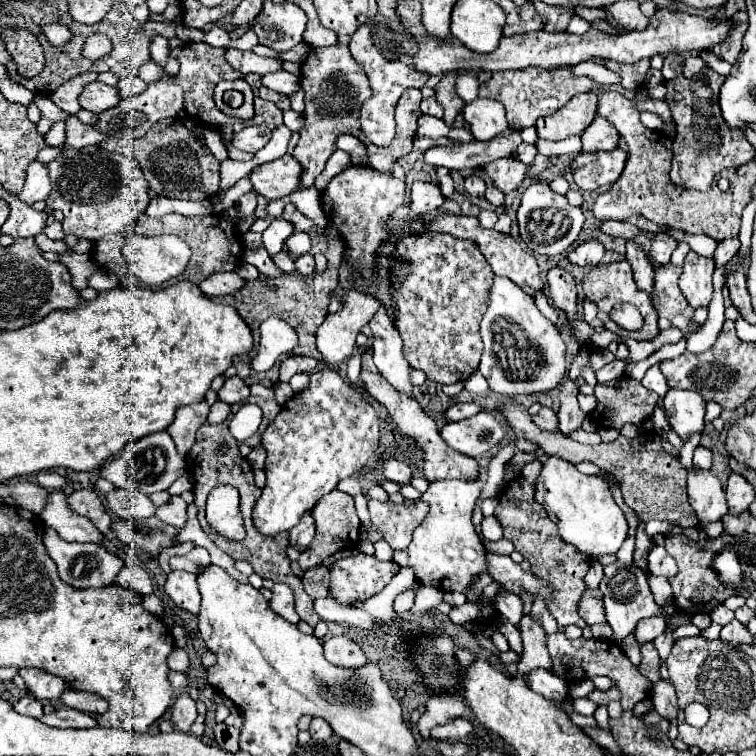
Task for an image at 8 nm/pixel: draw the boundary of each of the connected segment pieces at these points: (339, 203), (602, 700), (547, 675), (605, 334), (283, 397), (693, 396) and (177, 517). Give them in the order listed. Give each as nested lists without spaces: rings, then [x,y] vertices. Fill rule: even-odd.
[[[348,166],[334,180],[330,180],[322,194],[322,210],[326,218],[340,232],[346,244],[348,260],[352,266],[354,260],[358,262],[366,280],[372,280],[372,264],[378,246],[392,236],[386,226],[386,218],[404,204],[404,192],[404,182],[398,182],[392,174],[382,174],[372,166]]]
[[[610,688],[610,690],[592,690],[588,694],[588,698],[594,702],[594,704],[602,704],[602,706],[608,706],[608,702],[612,700],[620,700],[620,692],[616,688]]]
[[[532,670],[530,674],[524,676],[526,684],[530,686],[530,690],[542,694],[546,700],[556,700],[562,702],[566,698],[566,690],[568,690],[568,682],[564,678],[558,678],[556,674],[548,672],[548,670]]]
[[[592,329],[591,339],[599,349],[607,348],[612,341],[618,342],[617,337],[619,336],[614,334],[610,330],[596,332],[594,329]]]
[[[278,382],[278,384],[274,386],[274,392],[276,392],[276,402],[278,402],[280,406],[294,396],[294,390],[290,388],[290,384],[282,384],[282,382]]]
[[[668,390],[664,406],[670,416],[670,424],[684,440],[692,432],[704,430],[704,406],[706,402],[696,390]]]
[[[172,496],[166,504],[158,506],[156,516],[166,524],[172,524],[176,528],[184,528],[184,524],[186,524],[186,506],[188,504],[182,500],[182,496]]]

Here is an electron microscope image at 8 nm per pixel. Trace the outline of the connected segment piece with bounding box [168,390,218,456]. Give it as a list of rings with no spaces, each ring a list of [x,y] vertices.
[[[208,390],[206,398],[202,402],[190,404],[190,406],[182,406],[182,408],[176,410],[176,418],[168,426],[168,434],[174,438],[178,454],[182,454],[182,456],[188,454],[190,446],[196,440],[196,430],[202,426],[202,422],[206,422],[210,406],[216,400],[218,400],[218,394],[214,390]]]

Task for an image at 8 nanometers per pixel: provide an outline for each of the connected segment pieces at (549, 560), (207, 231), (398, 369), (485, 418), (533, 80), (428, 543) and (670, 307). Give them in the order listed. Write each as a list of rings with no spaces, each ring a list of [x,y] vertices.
[[[538,460],[534,462],[528,462],[522,470],[522,474],[512,480],[504,492],[524,492],[520,494],[520,506],[516,506],[506,494],[500,498],[496,510],[494,510],[494,518],[500,522],[502,530],[504,530],[504,538],[512,540],[516,550],[532,564],[532,574],[536,578],[544,578],[544,582],[550,582],[550,588],[554,590],[554,594],[550,594],[550,598],[546,598],[546,608],[550,610],[550,614],[556,618],[558,626],[578,626],[578,628],[584,628],[586,622],[580,618],[578,614],[578,600],[584,592],[584,576],[590,568],[590,562],[588,560],[570,560],[572,554],[568,544],[564,544],[558,536],[558,528],[554,526],[554,522],[548,518],[546,510],[542,506],[538,506],[534,502],[534,484],[536,484],[536,478],[540,474],[540,468],[542,464]]]
[[[140,214],[132,234],[136,234],[136,236],[158,236],[158,234],[180,236],[190,246],[190,250],[192,250],[192,258],[190,258],[186,270],[182,272],[180,280],[190,280],[194,284],[202,282],[204,278],[208,278],[214,272],[236,270],[236,266],[242,260],[242,246],[232,244],[232,240],[236,238],[236,230],[234,230],[234,226],[228,220],[224,220],[220,216],[166,214],[162,218],[150,218],[148,214]]]
[[[380,308],[378,314],[372,318],[370,328],[374,338],[372,350],[376,368],[392,386],[396,386],[398,392],[414,398],[410,382],[410,364],[406,362],[402,352],[402,338],[384,308]]]
[[[480,410],[466,420],[446,422],[440,430],[440,436],[460,454],[482,458],[482,454],[488,454],[502,442],[504,428],[490,412]]]
[[[560,68],[560,70],[522,70],[522,72],[498,72],[492,74],[492,78],[484,84],[480,84],[480,98],[492,98],[504,104],[508,126],[512,130],[522,130],[528,126],[534,126],[538,118],[550,116],[556,110],[560,110],[572,96],[586,92],[592,88],[590,78],[576,78],[572,68]]]
[[[490,458],[480,460],[480,480],[466,482],[466,480],[440,480],[428,486],[422,494],[422,500],[430,506],[426,520],[414,530],[414,538],[406,550],[394,550],[394,562],[398,566],[408,566],[414,570],[416,580],[422,586],[436,586],[446,592],[464,592],[470,584],[472,576],[486,574],[484,554],[486,548],[472,526],[472,508],[474,500],[478,498],[486,478],[488,478],[488,464]]]
[[[672,262],[658,266],[654,270],[652,304],[658,312],[658,316],[668,318],[672,322],[672,326],[686,332],[690,318],[694,314],[694,308],[682,296],[680,288],[678,288],[678,276],[680,276],[680,270]]]

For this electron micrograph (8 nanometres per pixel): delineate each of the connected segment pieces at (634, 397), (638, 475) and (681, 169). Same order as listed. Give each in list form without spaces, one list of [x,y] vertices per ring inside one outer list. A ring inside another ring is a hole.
[[[622,376],[616,382],[598,384],[594,390],[598,406],[592,412],[592,422],[596,428],[622,428],[626,422],[640,426],[654,412],[660,396],[646,390],[638,380]]]
[[[506,404],[504,416],[510,422],[510,426],[518,438],[528,438],[528,440],[536,442],[546,454],[556,454],[560,458],[566,458],[572,464],[588,460],[588,462],[594,462],[604,472],[616,476],[616,480],[620,482],[620,488],[622,488],[624,502],[636,512],[636,516],[642,522],[666,520],[680,528],[698,526],[697,515],[688,506],[688,498],[686,498],[686,470],[682,470],[680,462],[662,448],[662,434],[648,430],[648,432],[640,432],[632,440],[618,436],[618,440],[614,440],[612,444],[588,446],[588,444],[580,444],[572,438],[566,438],[560,432],[540,430],[538,426],[534,426],[534,422],[530,420],[530,414],[520,404]]]
[[[712,68],[700,78],[684,78],[682,74],[664,82],[666,86],[666,102],[670,106],[672,118],[676,122],[676,138],[674,138],[674,160],[672,160],[672,180],[680,188],[692,190],[708,190],[714,182],[714,174],[724,168],[742,166],[754,158],[754,148],[748,144],[742,132],[728,128],[722,120],[718,106],[718,92],[724,82],[724,76],[716,74]]]

